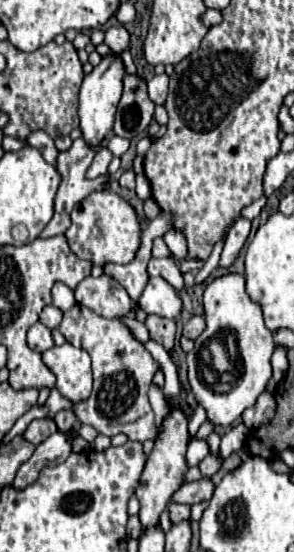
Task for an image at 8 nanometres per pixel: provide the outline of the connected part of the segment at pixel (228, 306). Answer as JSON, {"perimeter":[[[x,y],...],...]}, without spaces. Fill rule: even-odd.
{"perimeter":[[[226,273],[222,277],[216,277],[212,283],[204,289],[204,317],[206,317],[206,329],[204,333],[194,341],[194,349],[188,353],[188,385],[194,393],[196,401],[204,405],[208,419],[216,425],[230,425],[234,423],[244,409],[252,407],[256,403],[258,395],[266,389],[270,377],[272,377],[272,365],[270,357],[274,351],[274,339],[272,331],[266,329],[262,319],[262,309],[256,301],[248,297],[244,291],[244,275],[240,273]],[[220,331],[230,331],[234,337],[234,345],[230,349],[232,365],[234,369],[218,375],[212,365],[204,363],[204,343],[218,335]]]}

